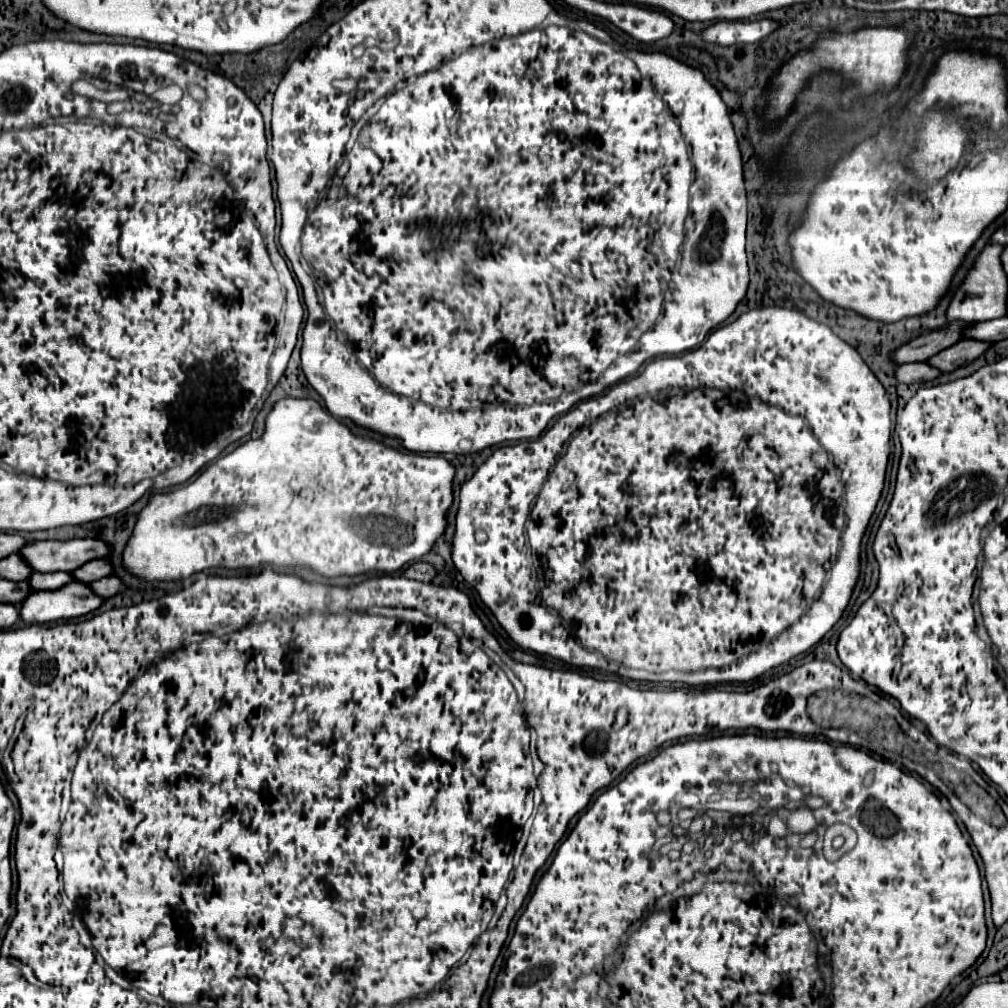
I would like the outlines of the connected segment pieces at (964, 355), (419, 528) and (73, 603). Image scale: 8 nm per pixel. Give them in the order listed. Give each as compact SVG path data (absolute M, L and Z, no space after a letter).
M968 338L964 342L958 342L956 346L950 346L948 350L942 350L936 358L930 358L928 364L940 368L942 372L952 372L960 366L970 364L978 356L982 356L992 344L990 342L980 342L974 338Z
M284 398L284 400L276 402L272 412L268 414L266 432L262 434L262 438L248 440L246 444L238 446L234 452L218 458L218 462L210 464L190 484L176 488L174 492L168 492L168 494L154 494L150 498L148 506L138 514L132 538L124 550L124 566L130 570L130 574L134 574L142 580L178 580L178 578L190 576L194 572L214 568L214 550L226 550L228 546L234 546L234 548L240 548L240 552L242 550L246 552L248 542L252 542L252 568L262 566L264 562L270 562L274 566L294 562L294 564L308 564L316 572L320 572L322 576L328 576L328 578L334 578L340 574L356 576L356 574L366 574L370 570L394 572L394 570L402 568L404 564L420 560L424 554L428 554L432 550L434 542L444 534L446 510L452 504L452 480L454 480L454 468L442 456L420 456L420 454L404 452L404 450L400 452L396 448L390 448L390 446L376 442L371 438L355 436L340 420L336 420L332 414L328 414L328 410L322 408L316 400Z
M70 582L54 592L34 592L22 602L20 618L26 624L44 624L86 616L102 606L102 598L82 582Z

